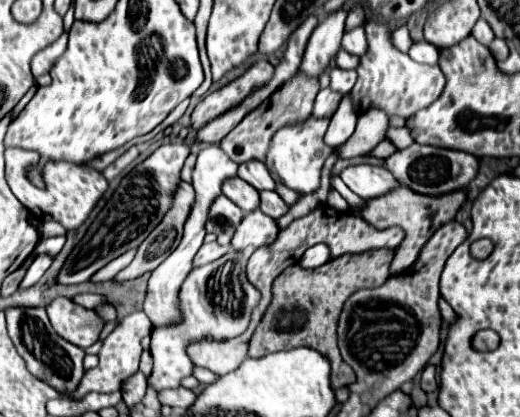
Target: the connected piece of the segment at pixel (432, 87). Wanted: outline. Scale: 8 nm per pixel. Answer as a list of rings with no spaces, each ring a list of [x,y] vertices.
[[[370,19],[366,25],[368,51],[360,57],[358,65],[358,81],[350,95],[354,97],[354,105],[358,111],[366,111],[370,105],[380,107],[388,115],[410,117],[416,111],[434,103],[444,89],[444,73],[438,65],[420,65],[412,61],[406,53],[398,51],[392,45],[392,29],[386,23],[378,23]]]

